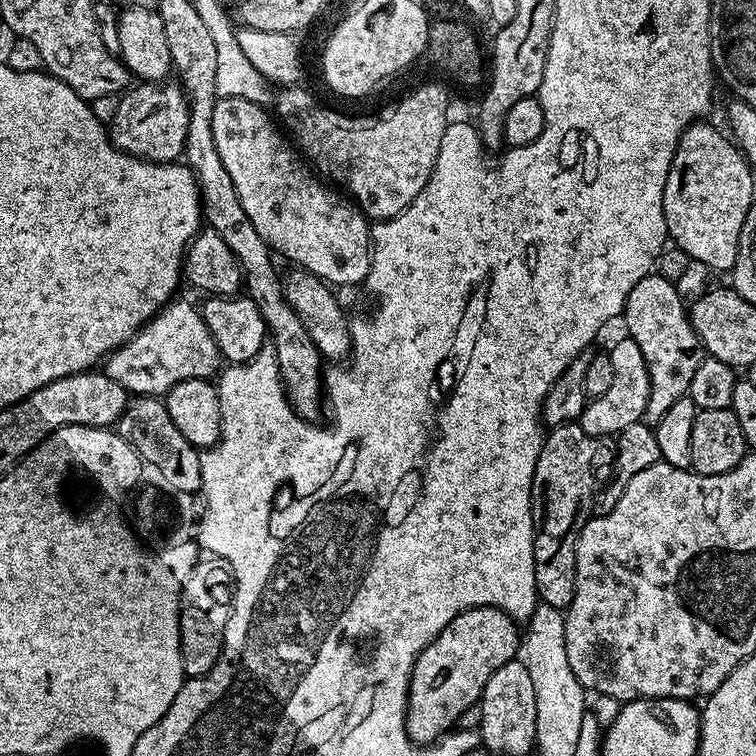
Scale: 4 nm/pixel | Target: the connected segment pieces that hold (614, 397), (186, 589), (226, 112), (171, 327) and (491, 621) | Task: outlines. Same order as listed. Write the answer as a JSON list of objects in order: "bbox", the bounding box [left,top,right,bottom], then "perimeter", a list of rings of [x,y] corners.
[{"bbox":[578,338,650,438],"perimeter":[[[623,338],[607,353],[610,362],[614,362],[614,379],[611,380],[606,394],[589,400],[584,405],[584,412],[580,415],[578,423],[586,434],[593,438],[619,436],[626,426],[641,423],[646,410],[646,402],[650,398],[650,374],[646,370],[646,358],[642,358],[642,350],[638,350],[638,342],[631,338]]]},{"bbox":[180,558,232,677],"perimeter":[[[200,558],[180,591],[180,653],[185,677],[204,676],[224,649],[224,631],[232,613],[232,568],[219,558]]]},{"bbox":[214,97,372,286],"perimeter":[[[228,97],[217,99],[214,106],[214,146],[226,174],[234,181],[242,210],[254,222],[254,230],[262,234],[277,257],[293,260],[297,269],[312,272],[329,286],[336,284],[363,285],[372,269],[372,246],[370,243],[370,221],[347,195],[333,190],[305,161],[301,153],[286,139],[271,115],[267,116],[261,105],[244,98]]]},{"bbox":[102,299,222,397],"perimeter":[[[173,299],[164,305],[144,327],[140,328],[125,344],[117,348],[111,356],[103,361],[102,371],[118,386],[122,386],[132,396],[165,397],[178,382],[187,380],[212,380],[221,371],[222,357],[210,330],[204,321],[204,313],[199,307],[192,308],[188,300]]]},{"bbox":[404,608,522,746],"perimeter":[[[471,608],[466,610],[462,614],[458,614],[458,618],[454,618],[449,622],[448,625],[442,630],[442,634],[438,638],[434,638],[434,642],[430,642],[430,646],[426,646],[426,650],[422,650],[422,654],[416,660],[416,665],[412,671],[412,677],[408,683],[408,713],[404,719],[404,725],[408,731],[408,739],[414,744],[419,744],[421,746],[427,746],[436,743],[441,736],[447,736],[449,732],[453,731],[457,727],[456,724],[468,711],[475,709],[477,707],[480,696],[484,693],[484,687],[486,682],[490,682],[490,674],[494,674],[494,670],[498,670],[498,666],[502,666],[506,662],[510,662],[517,655],[518,649],[522,644],[521,633],[516,633],[516,628],[518,628],[517,621],[512,620],[508,615],[502,610],[497,608]]]}]

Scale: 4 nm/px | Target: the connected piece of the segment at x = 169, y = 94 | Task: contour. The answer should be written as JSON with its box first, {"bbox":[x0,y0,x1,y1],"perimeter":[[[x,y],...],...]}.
{"bbox":[107,82,190,164],"perimeter":[[[140,82],[129,87],[120,96],[118,110],[114,110],[114,118],[107,125],[108,135],[112,138],[112,145],[122,152],[128,152],[131,156],[137,156],[139,160],[152,160],[156,164],[170,164],[179,161],[184,154],[186,142],[186,130],[190,126],[189,99],[185,89],[179,83],[169,82]]]}

